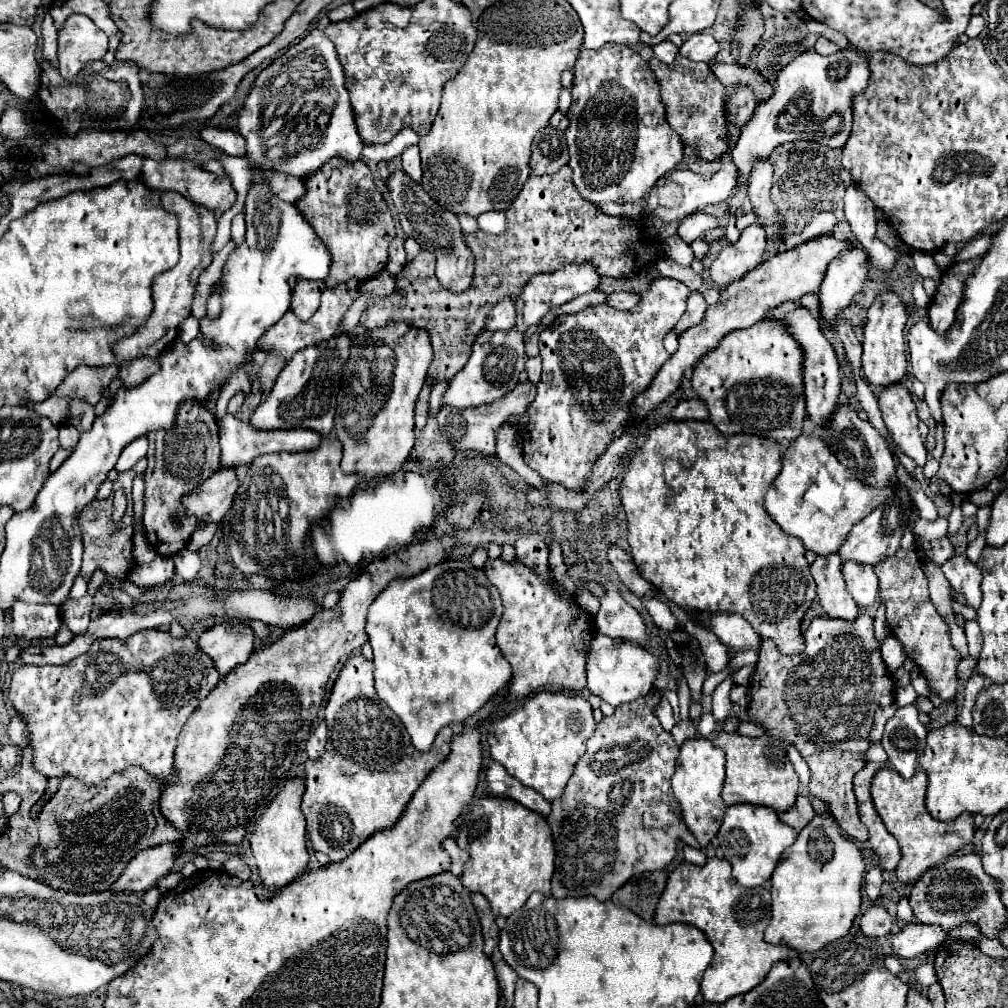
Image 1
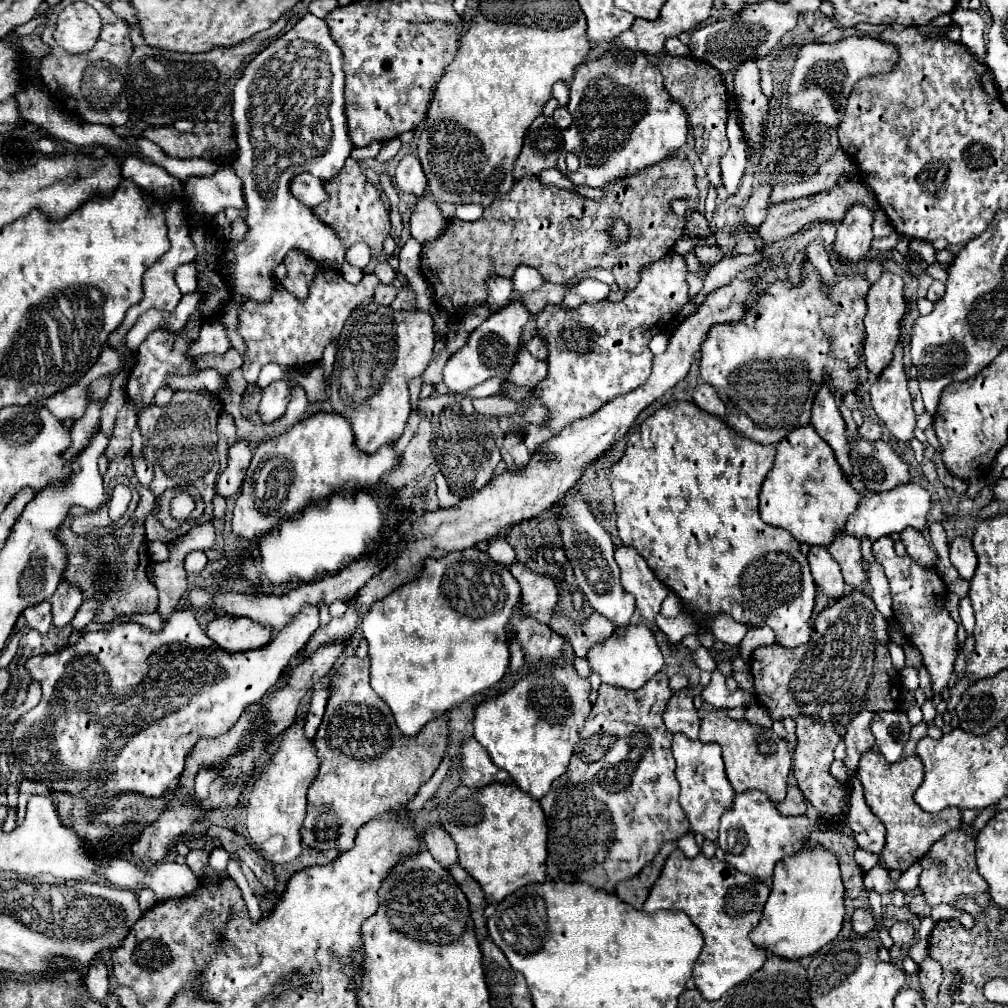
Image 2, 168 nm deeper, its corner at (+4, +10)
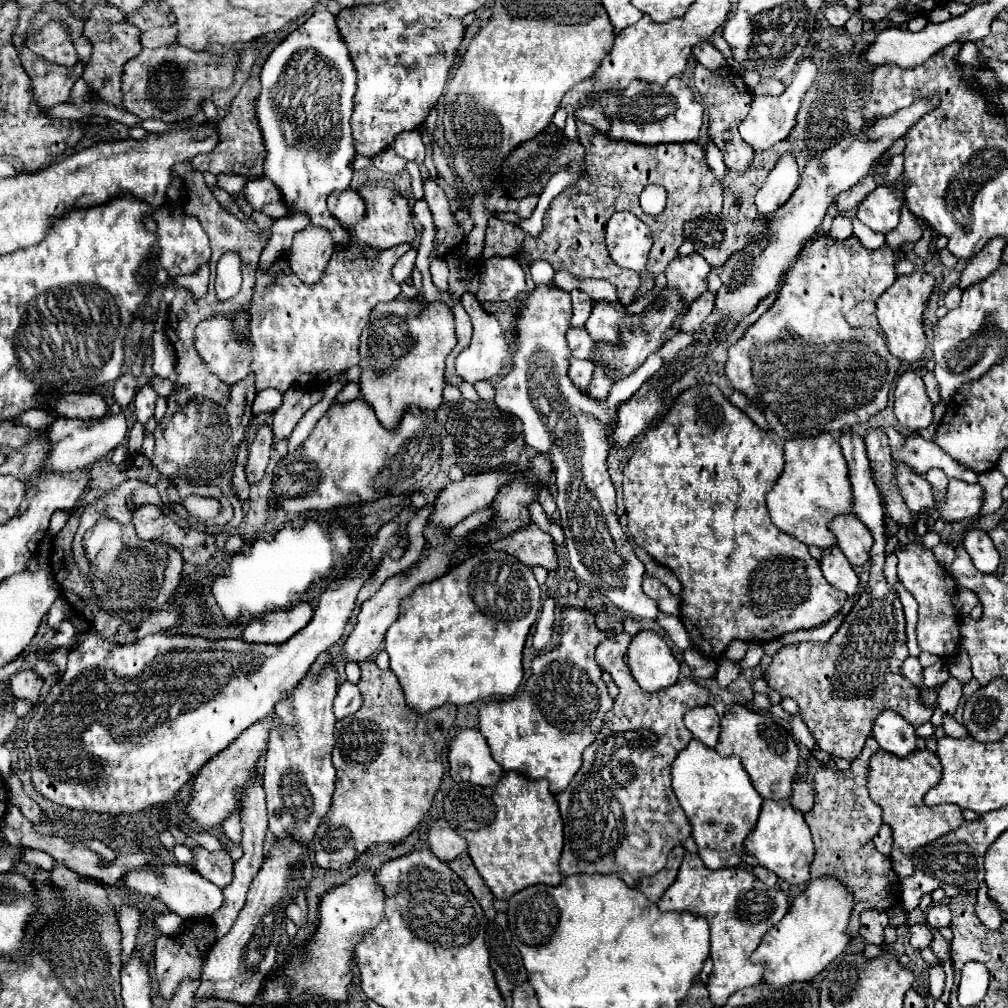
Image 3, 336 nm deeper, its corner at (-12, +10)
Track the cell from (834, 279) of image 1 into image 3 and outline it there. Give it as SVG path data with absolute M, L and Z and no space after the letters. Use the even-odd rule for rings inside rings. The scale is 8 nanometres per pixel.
M904 174L898 176L898 180L890 186L876 186L874 192L870 192L860 208L856 210L856 216L860 222L864 222L874 232L890 232L900 222L900 210L904 206L904 190L908 188L908 178Z

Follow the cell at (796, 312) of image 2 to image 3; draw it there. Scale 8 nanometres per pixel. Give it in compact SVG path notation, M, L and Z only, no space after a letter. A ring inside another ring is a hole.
M820 236L800 252L796 264L786 272L786 280L772 308L746 330L742 340L730 346L726 362L730 384L764 412L772 432L778 432L780 424L782 440L840 432L868 422L886 408L892 376L896 376L902 362L886 348L886 336L876 318L876 300L894 284L898 276L894 266L904 258L902 248L892 250L884 244L878 250L868 250L856 236L842 242Z

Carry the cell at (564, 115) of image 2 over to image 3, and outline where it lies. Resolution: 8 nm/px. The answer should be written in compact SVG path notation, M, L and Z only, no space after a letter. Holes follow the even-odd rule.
M580 108L574 112L574 116L580 116L580 120L592 124L598 132L608 132L610 130L610 120L600 108Z

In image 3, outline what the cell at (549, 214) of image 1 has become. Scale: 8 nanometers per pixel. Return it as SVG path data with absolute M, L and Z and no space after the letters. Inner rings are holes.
M576 118L578 136L592 136L590 148L590 176L580 178L576 184L564 188L550 204L544 216L544 230L538 238L532 238L516 224L490 218L486 228L486 244L482 260L492 256L512 256L532 262L532 252L542 246L542 258L552 264L554 270L568 270L580 278L600 278L616 286L618 302L632 304L636 290L640 288L638 272L624 270L604 252L606 222L614 212L626 210L636 214L652 232L654 246L648 258L648 270L660 274L678 256L678 248L684 242L682 226L684 220L694 220L704 214L720 214L722 210L722 184L716 180L714 172L706 164L704 148L698 142L686 144L656 144L642 146L628 140L612 140L600 134L590 124ZM648 184L662 186L668 192L668 204L661 214L644 214L640 208L640 194ZM526 246L524 250L520 250ZM546 246L546 248L544 248Z

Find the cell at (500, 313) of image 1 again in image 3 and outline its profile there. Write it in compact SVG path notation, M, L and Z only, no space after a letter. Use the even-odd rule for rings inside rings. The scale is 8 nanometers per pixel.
M496 256L482 264L482 284L476 294L480 302L510 302L526 292L526 274L516 258Z

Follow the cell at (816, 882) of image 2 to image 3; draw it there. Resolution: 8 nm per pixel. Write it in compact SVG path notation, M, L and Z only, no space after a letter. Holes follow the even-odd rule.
M832 878L814 880L810 886L792 902L788 914L776 928L768 930L756 952L752 954L752 962L764 964L764 982L770 984L772 990L784 990L794 982L812 982L836 956L844 952L848 946L848 918L852 912L852 894Z

